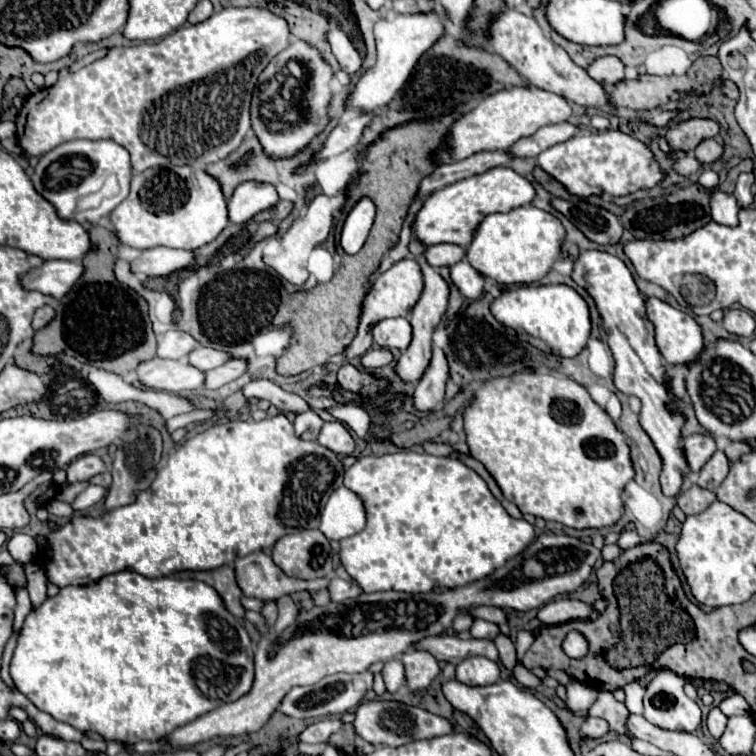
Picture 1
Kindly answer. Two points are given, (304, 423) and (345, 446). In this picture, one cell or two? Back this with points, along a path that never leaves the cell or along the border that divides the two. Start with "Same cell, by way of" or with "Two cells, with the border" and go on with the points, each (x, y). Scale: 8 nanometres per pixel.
Two cells, with the border (317, 442), (317, 439), (319, 438), (324, 423)

